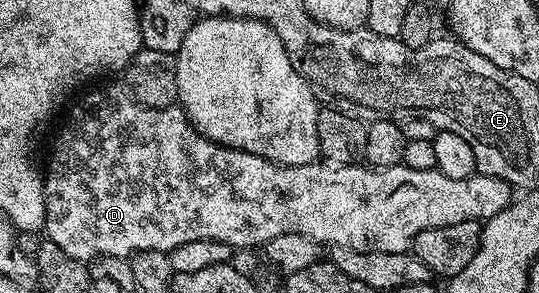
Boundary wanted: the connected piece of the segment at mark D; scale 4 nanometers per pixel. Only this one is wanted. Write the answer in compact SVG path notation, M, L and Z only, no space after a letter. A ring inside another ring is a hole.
M124 89L121 90L97 90L94 94L87 95L82 102L74 104L69 119L62 124L61 131L58 132L57 139L53 142L53 155L49 158L49 167L44 167L43 170L45 183L44 237L48 241L54 242L59 248L63 248L63 252L67 252L67 256L71 256L77 262L89 264L95 258L132 259L133 255L139 252L151 252L152 250L168 254L170 250L179 248L179 244L191 244L191 240L219 240L234 248L240 248L240 246L261 248L265 243L284 234L302 234L329 248L342 246L344 250L358 250L368 254L371 252L403 254L412 247L415 236L419 236L419 232L427 232L427 228L447 228L447 224L463 224L490 218L503 212L515 198L514 191L508 182L479 173L463 180L451 180L451 176L443 176L443 172L439 172L436 168L416 170L404 164L370 168L365 164L339 166L318 160L302 166L279 166L275 162L268 162L266 158L260 158L246 150L220 146L218 142L211 141L189 123L189 118L180 105L174 104L165 110L152 110L142 106L132 94Z

